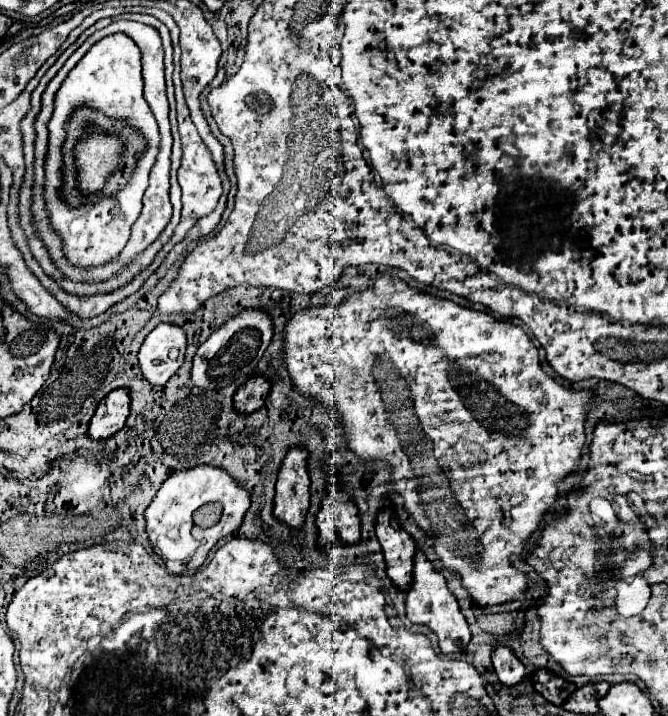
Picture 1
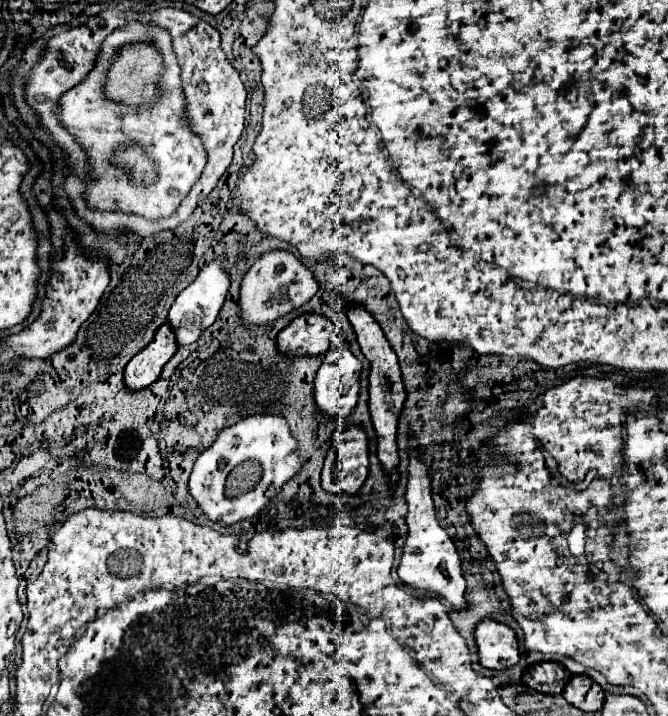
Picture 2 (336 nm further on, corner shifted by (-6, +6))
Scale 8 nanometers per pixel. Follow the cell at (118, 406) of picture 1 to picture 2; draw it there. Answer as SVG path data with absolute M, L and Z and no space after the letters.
M166 322L156 330L154 340L126 364L126 386L130 390L148 388L160 376L164 364L176 354L176 350L176 336L172 334L172 326L168 326Z

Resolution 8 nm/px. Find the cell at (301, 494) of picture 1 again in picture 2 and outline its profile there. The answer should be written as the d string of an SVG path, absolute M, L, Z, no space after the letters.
M348 346L328 350L314 384L318 410L328 416L348 416L358 402L360 374L362 362Z

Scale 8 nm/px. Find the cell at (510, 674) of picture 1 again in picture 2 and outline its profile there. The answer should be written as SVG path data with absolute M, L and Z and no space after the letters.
M484 618L476 624L474 630L478 646L478 662L490 670L504 670L514 666L520 660L516 634L510 626Z

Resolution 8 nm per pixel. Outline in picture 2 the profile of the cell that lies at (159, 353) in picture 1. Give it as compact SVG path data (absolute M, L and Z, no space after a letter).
M216 258L214 262L210 262L208 266L204 266L196 280L184 288L178 298L174 300L172 308L170 308L170 326L172 330L176 332L176 340L180 346L184 344L192 344L198 340L198 336L202 334L202 330L206 330L208 326L214 324L224 300L226 300L226 294L228 294L228 288L230 288L230 280L228 280L228 272L224 268L224 260L222 258Z

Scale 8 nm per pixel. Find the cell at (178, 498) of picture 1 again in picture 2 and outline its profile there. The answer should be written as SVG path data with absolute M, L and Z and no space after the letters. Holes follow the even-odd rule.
M256 414L256 416L248 416L248 418L240 418L240 422L236 422L236 424L232 424L232 426L230 426L230 428L224 428L224 430L222 430L222 432L220 432L220 434L218 434L218 436L216 436L216 442L214 442L214 444L212 444L212 446L210 446L210 448L208 448L208 450L204 450L204 452L202 452L202 454L200 454L200 456L198 456L198 460L196 460L196 464L194 464L194 470L192 470L192 476L190 476L190 482L188 482L188 484L190 484L190 494L192 494L192 496L194 496L194 500L196 500L196 502L198 502L198 506L200 506L200 508L202 508L202 512L204 512L204 514L206 514L206 516L208 516L208 518L210 518L210 520L214 520L214 522L220 522L220 524L224 524L224 526L230 526L230 524L234 524L234 522L240 522L240 520L244 520L244 518L252 518L252 516L254 516L254 514L258 514L258 512L260 512L260 510L262 510L262 506L264 506L264 504L266 504L266 502L268 502L268 500L270 500L270 498L274 498L274 496L276 496L276 494L278 494L278 492L280 492L280 490L282 490L282 486L284 486L284 484L286 484L286 482L288 482L288 480L292 480L292 478L294 478L294 476L296 476L296 474L298 474L298 472L300 472L300 468L302 468L302 460L300 460L300 452L298 452L298 442L296 442L296 440L294 440L294 436L292 436L292 432L290 432L290 428L288 428L288 422L286 422L286 420L284 420L284 418L280 418L280 416L272 416L272 414ZM254 460L258 460L258 462L260 462L260 464L262 464L262 470L264 470L264 474L262 474L262 472L260 472L260 468L254 468Z

